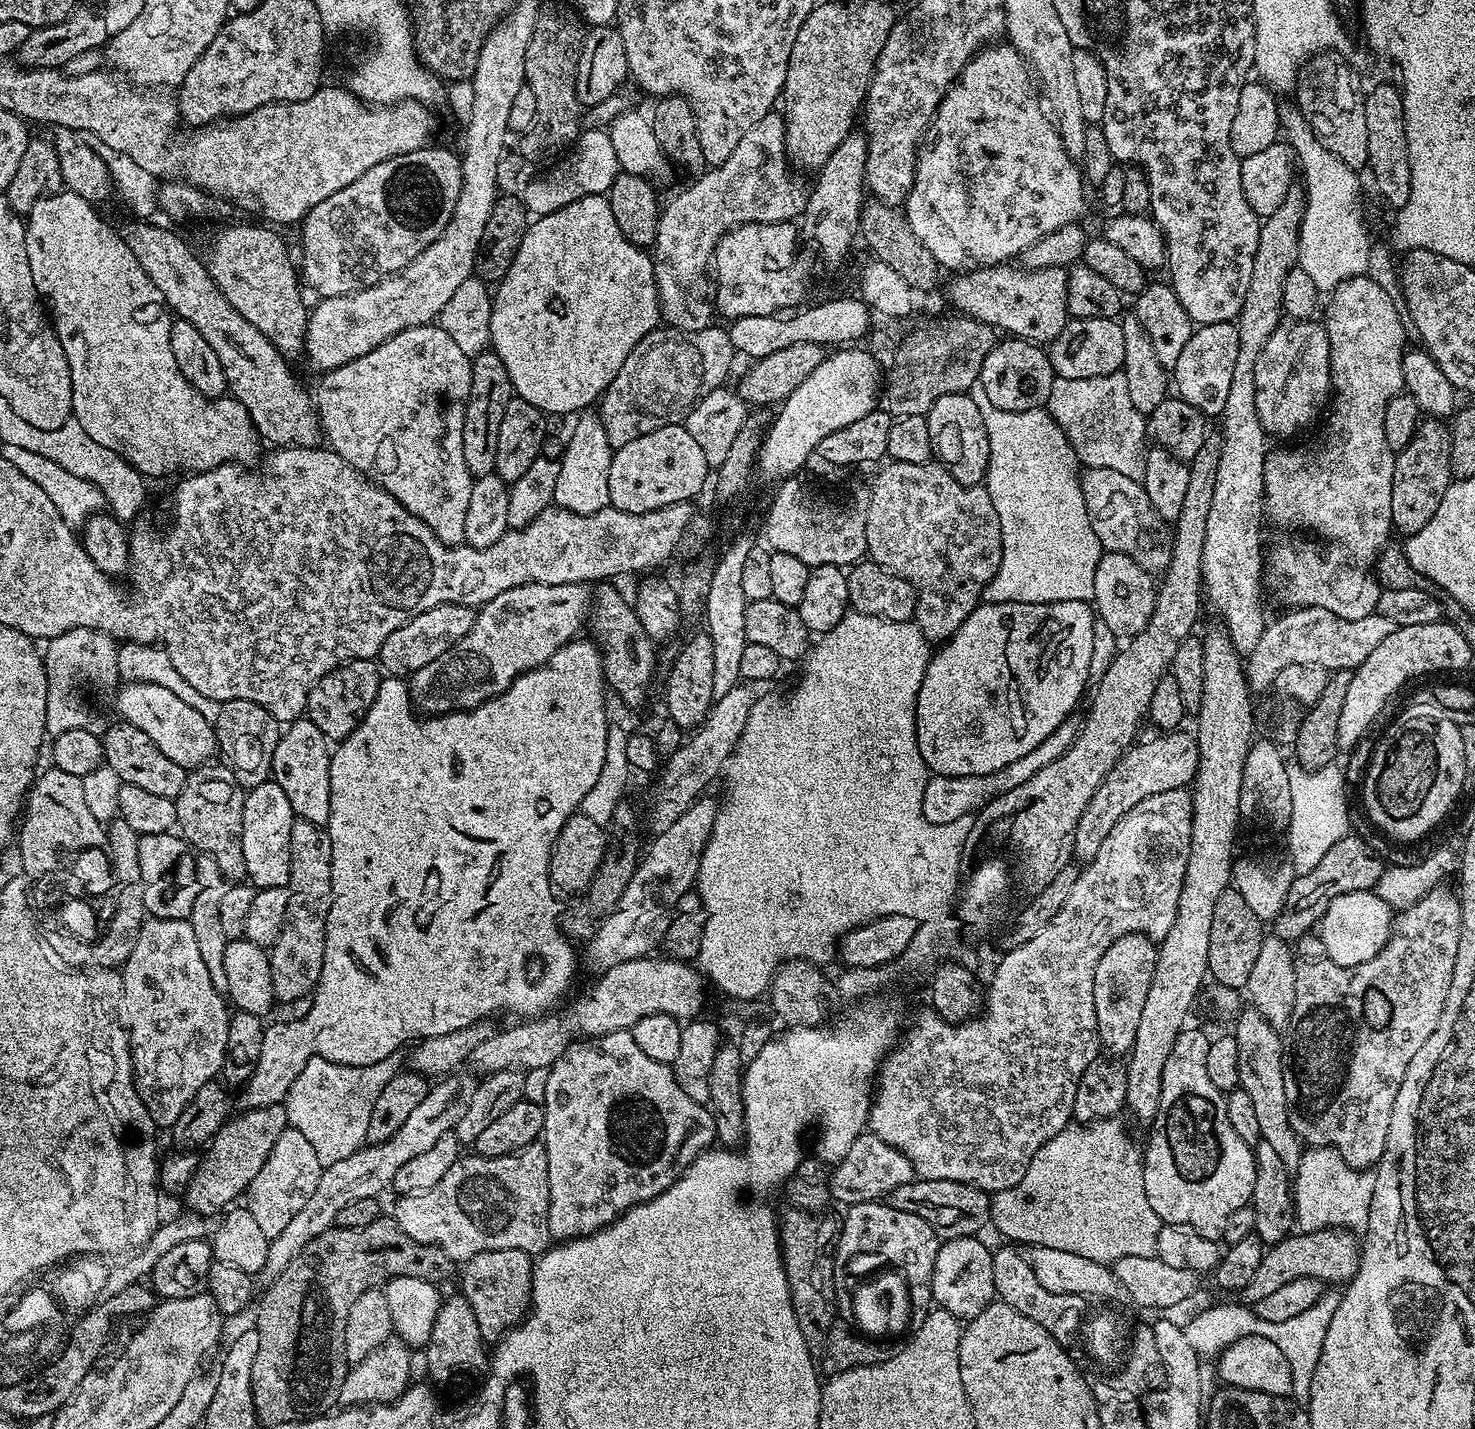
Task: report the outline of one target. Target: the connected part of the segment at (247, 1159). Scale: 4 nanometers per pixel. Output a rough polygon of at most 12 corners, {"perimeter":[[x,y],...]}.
{"perimeter":[[283,1103],[249,1108],[208,1141],[184,1198],[223,1213],[289,1128]]}

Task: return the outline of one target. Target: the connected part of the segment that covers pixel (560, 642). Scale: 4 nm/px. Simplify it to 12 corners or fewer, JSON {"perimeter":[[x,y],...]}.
{"perimeter":[[527,584],[407,681],[421,713],[468,712],[581,635],[583,584]]}

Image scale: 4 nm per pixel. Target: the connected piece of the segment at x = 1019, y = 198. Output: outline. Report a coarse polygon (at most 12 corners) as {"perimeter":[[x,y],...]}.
{"perimeter":[[1011,44],[942,98],[902,211],[941,269],[1083,221]]}

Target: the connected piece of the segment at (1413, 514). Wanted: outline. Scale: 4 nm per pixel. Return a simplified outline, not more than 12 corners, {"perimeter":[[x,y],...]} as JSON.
{"perimeter":[[1421,419],[1395,453],[1393,529],[1434,518],[1450,470],[1449,425]]}

